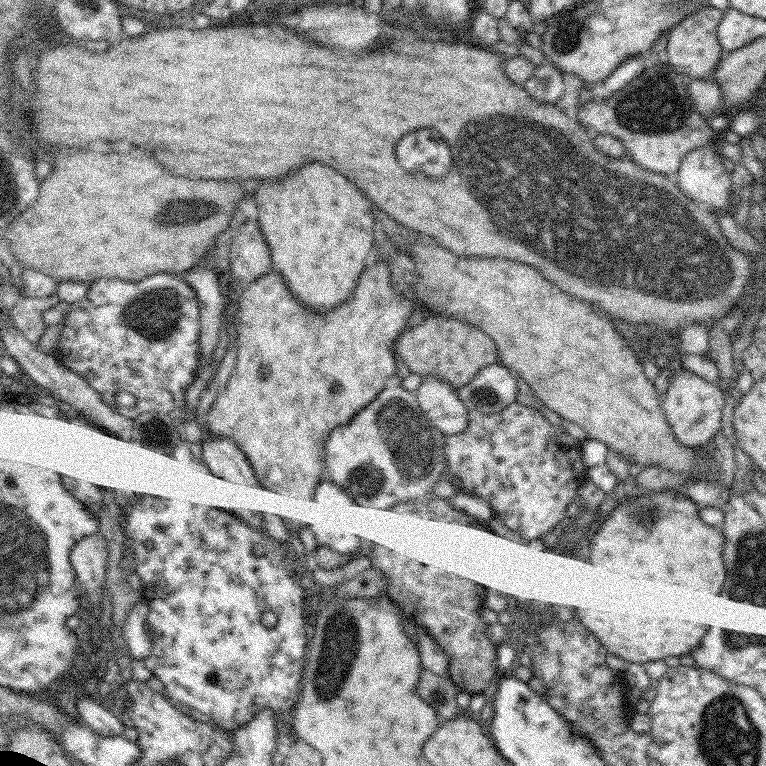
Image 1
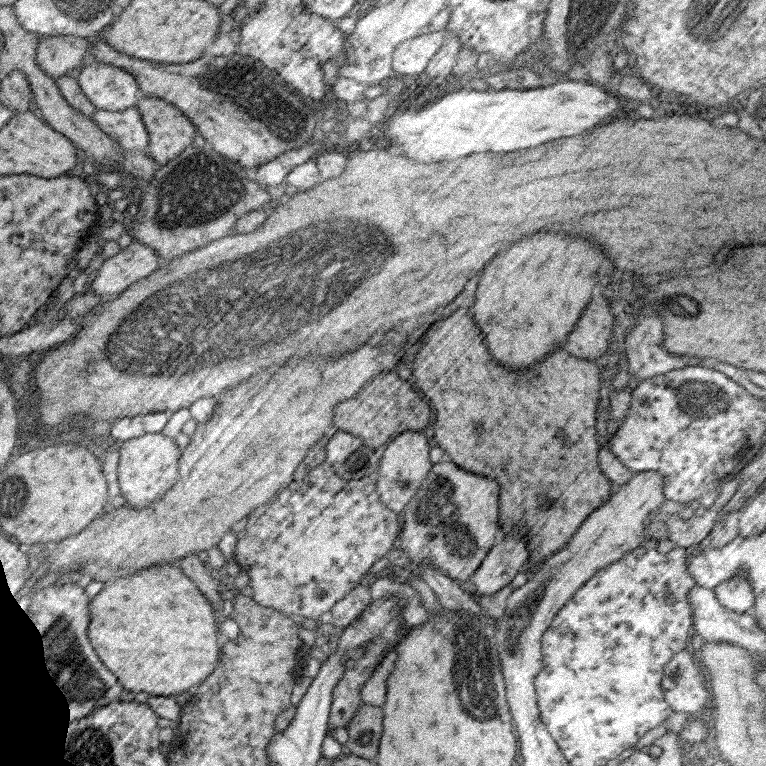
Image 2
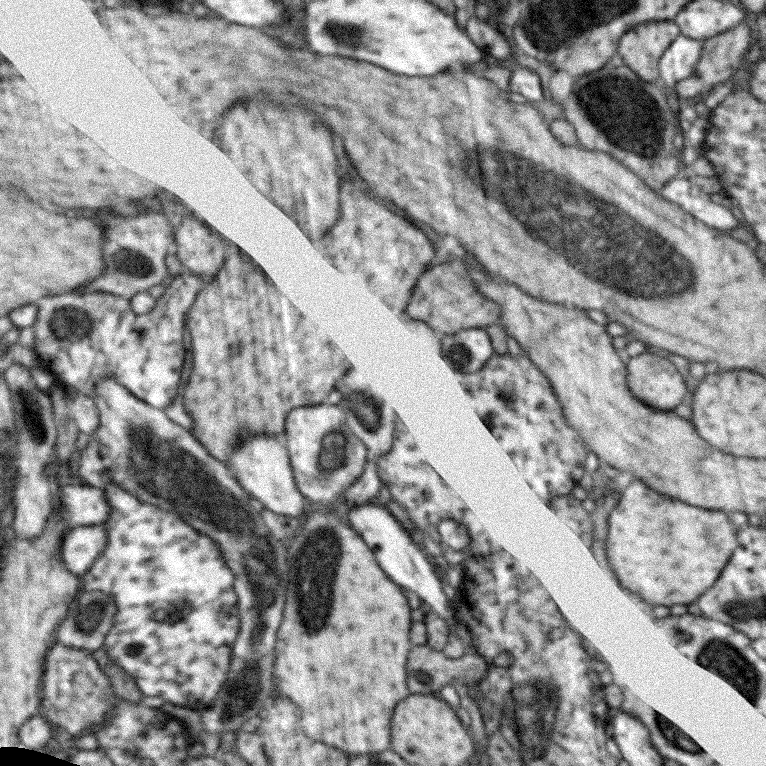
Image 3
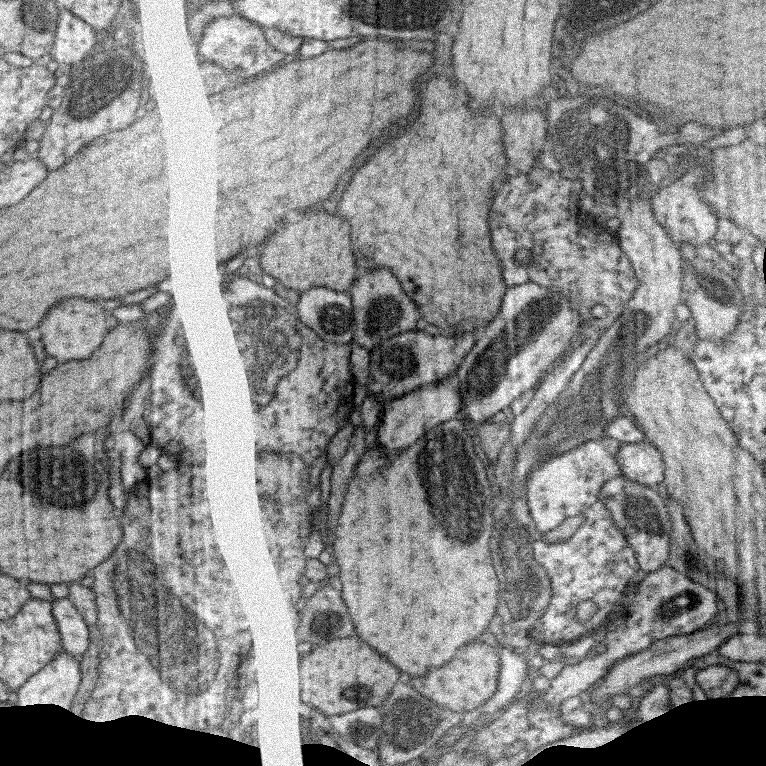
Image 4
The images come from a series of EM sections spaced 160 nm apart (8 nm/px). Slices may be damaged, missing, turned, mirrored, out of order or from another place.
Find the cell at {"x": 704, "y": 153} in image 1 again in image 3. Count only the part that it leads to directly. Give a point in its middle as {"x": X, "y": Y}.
{"x": 684, "y": 192}

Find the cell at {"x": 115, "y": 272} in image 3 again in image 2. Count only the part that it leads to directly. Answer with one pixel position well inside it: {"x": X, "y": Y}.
{"x": 644, "y": 358}

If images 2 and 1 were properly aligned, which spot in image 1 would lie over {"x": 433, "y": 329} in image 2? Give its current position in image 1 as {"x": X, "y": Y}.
{"x": 412, "y": 249}

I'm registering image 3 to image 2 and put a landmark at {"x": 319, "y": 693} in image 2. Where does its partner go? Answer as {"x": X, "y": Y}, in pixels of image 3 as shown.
{"x": 456, "y": 633}

